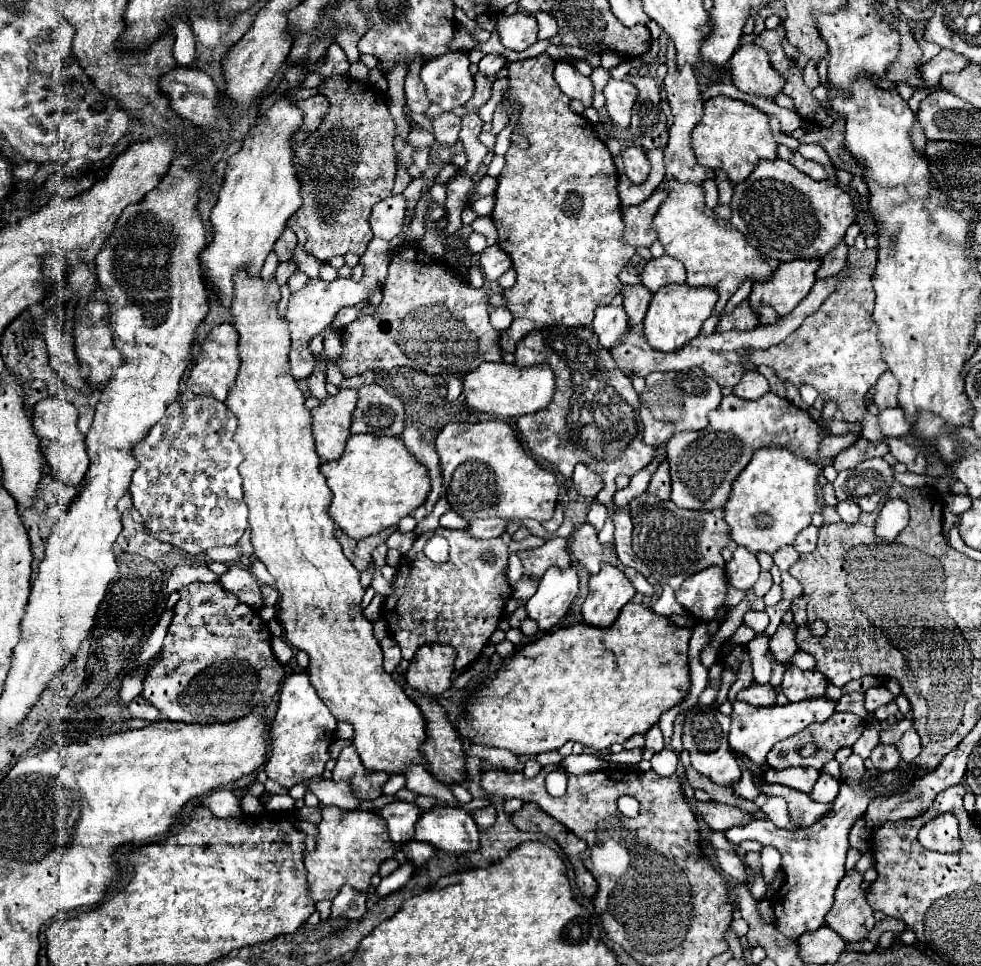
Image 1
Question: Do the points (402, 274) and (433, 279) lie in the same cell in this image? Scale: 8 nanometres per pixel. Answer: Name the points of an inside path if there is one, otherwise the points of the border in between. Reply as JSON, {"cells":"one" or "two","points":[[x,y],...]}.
{"cells":"one","points":[[420,290]]}

